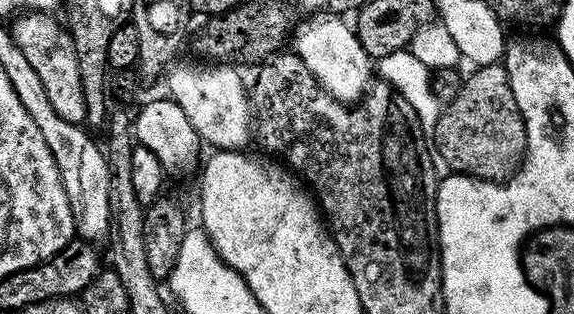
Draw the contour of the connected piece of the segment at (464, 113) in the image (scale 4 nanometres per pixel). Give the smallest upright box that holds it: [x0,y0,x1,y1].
[434,62,526,183]

